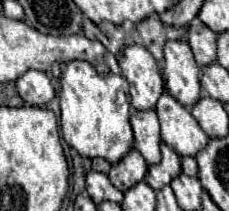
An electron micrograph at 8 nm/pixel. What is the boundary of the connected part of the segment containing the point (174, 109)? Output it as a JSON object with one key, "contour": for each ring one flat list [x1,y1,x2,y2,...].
{"contour":[[169,93,161,95,155,111,161,123,161,137,167,145,171,145,171,149,189,157,195,157,195,153,205,149,209,137,193,119,191,111,175,101]]}

